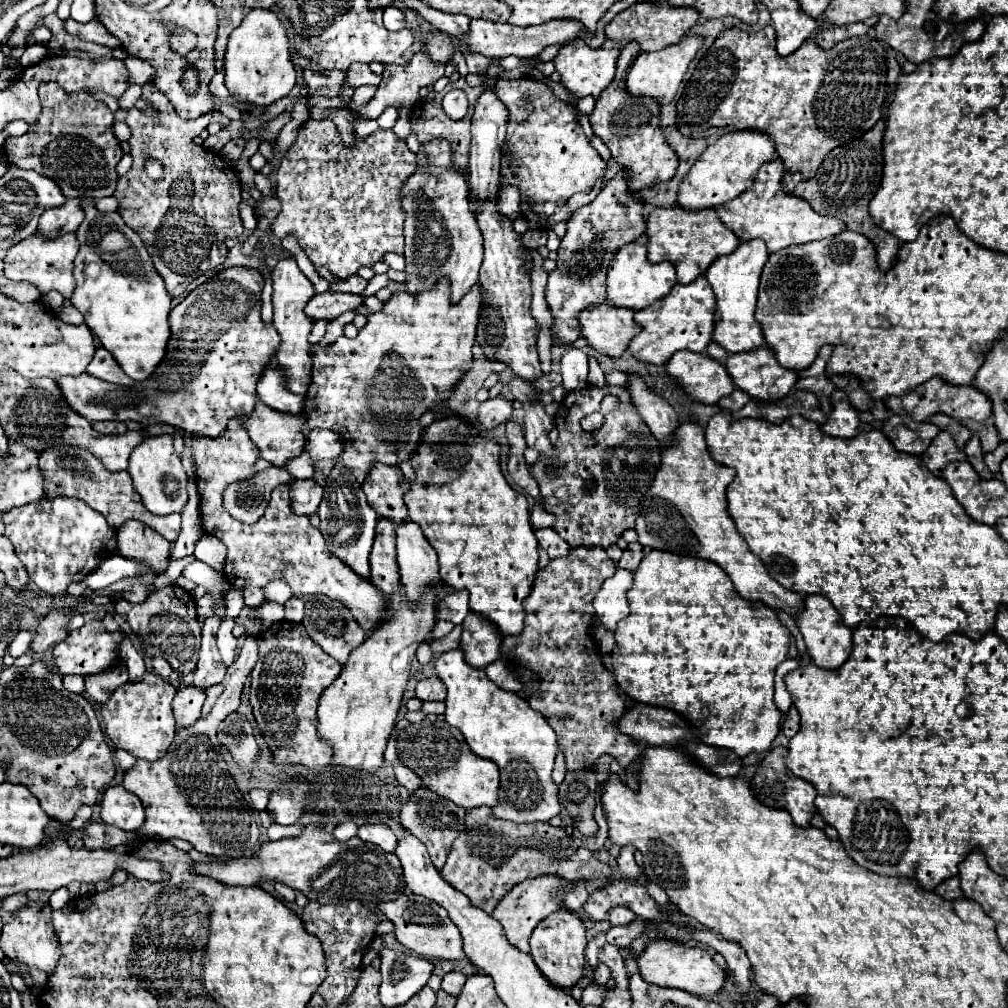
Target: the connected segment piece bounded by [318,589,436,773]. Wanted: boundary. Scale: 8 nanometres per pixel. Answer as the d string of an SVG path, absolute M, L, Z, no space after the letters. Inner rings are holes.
M404 589L392 593L388 607L392 619L374 629L370 637L350 653L350 659L342 667L336 683L332 683L332 687L328 687L320 697L318 735L332 747L332 773L336 773L336 767L376 773L376 769L382 765L382 755L392 735L396 715L410 679L410 663L418 645L430 633L434 623L434 597L436 595L432 591L424 593L418 609L412 611L404 597Z

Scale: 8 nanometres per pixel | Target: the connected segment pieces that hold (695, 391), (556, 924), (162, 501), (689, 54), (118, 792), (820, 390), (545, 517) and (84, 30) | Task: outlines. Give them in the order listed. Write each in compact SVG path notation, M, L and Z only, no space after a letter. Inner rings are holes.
M678 351L668 361L666 373L684 389L684 393L704 405L714 405L734 391L724 365L704 353Z
M564 909L556 911L550 917L546 917L544 921L540 921L536 931L530 937L530 955L536 963L536 967L540 967L540 973L552 985L564 987L564 991L574 987L584 975L584 967L586 967L584 949L586 949L584 921L580 919L578 913L570 913Z
M144 435L144 443L140 443L132 457L130 457L130 467L128 473L132 475L134 487L138 495L142 497L144 507L154 513L154 515L172 515L172 513L182 513L186 501L188 501L188 491L186 491L186 471L180 463L180 455L174 449L174 439L170 435L160 435L160 437L148 437Z
M692 35L692 37L682 37L680 43L668 45L666 49L660 49L656 53L640 53L630 67L632 71L628 71L626 75L626 91L630 91L630 95L634 97L654 97L660 105L668 105L676 95L684 73L702 43L704 43L702 37ZM642 69L648 69L648 71L642 71Z
M122 785L106 789L100 807L102 807L102 821L120 827L122 831L134 833L144 823L144 807L140 805L140 799L124 791Z
M824 345L816 357L816 361L798 373L798 381L796 381L796 389L800 391L810 391L816 395L820 409L824 411L824 415L828 415L830 411L830 395L834 391L834 385L830 383L828 375L826 375L826 363L830 359L832 353L832 345Z
M536 505L536 509L532 509L532 513L530 513L530 525L532 525L534 531L542 529L542 527L550 527L552 523L554 523L554 517L544 513L544 507Z
M68 19L66 21L66 29L68 29L68 33L78 35L78 37L82 37L86 41L92 41L92 43L98 43L98 45L106 45L110 49L120 47L120 41L98 19L92 19L88 23L76 23L76 21Z

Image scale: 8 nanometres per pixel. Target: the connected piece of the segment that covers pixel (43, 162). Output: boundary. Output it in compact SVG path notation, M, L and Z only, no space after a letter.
M44 83L38 87L42 113L40 119L28 129L22 137L10 137L4 143L3 150L10 163L20 169L32 169L40 175L46 175L48 179L56 181L58 187L66 197L108 197L116 189L118 173L112 173L116 169L116 163L122 157L120 143L116 141L112 129L106 137L92 133L92 127L78 127L74 125L71 107L68 104L70 95L59 86L58 83Z

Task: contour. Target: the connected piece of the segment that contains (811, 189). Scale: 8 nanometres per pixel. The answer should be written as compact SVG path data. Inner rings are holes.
M884 117L876 123L876 127L872 127L868 133L864 133L860 139L852 141L850 145L842 145L842 147L836 147L834 151L830 151L812 179L802 179L800 173L786 173L782 179L782 189L786 193L796 195L796 197L804 199L806 203L810 203L810 207L818 215L836 217L846 225L846 229L858 231L860 235L868 237L876 247L878 267L882 271L886 271L894 265L894 259L898 253L898 241L892 235L888 235L886 231L882 231L880 227L876 227L872 217L868 215L868 203L874 197L874 193L878 191L880 179L882 179L882 167L884 167L882 135L884 135Z

